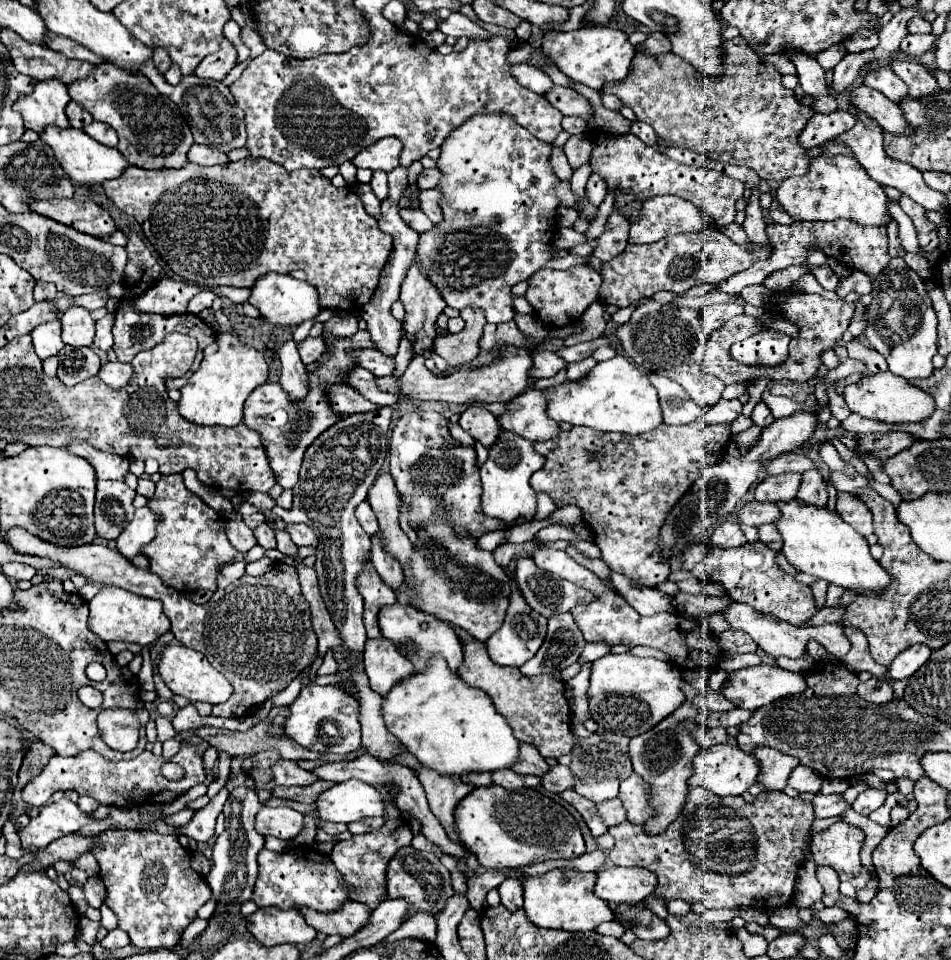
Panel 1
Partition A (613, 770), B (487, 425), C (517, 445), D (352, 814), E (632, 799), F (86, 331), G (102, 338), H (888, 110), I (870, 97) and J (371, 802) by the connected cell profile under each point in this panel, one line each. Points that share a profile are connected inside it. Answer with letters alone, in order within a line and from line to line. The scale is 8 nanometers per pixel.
A
B
C
D J
E
F
G
H I

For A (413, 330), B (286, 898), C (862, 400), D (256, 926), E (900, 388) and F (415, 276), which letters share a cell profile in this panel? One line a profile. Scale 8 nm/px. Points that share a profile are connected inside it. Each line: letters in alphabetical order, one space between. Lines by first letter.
A F
B
C E
D

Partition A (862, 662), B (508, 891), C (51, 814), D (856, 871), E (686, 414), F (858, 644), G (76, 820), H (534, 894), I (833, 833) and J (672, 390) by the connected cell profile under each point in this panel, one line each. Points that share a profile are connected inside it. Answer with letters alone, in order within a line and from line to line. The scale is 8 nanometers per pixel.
A F
B
C G
D I
E J
H

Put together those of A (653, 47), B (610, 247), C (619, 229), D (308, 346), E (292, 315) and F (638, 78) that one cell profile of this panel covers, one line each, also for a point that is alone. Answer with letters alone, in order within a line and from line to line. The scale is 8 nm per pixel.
A
B C
D
E
F

